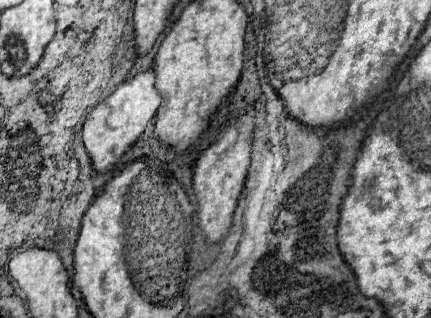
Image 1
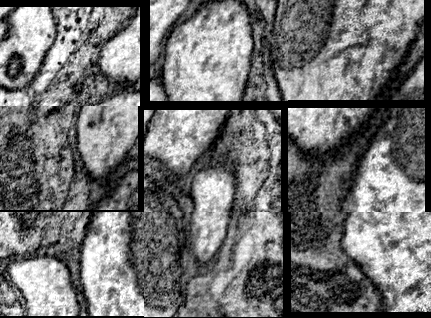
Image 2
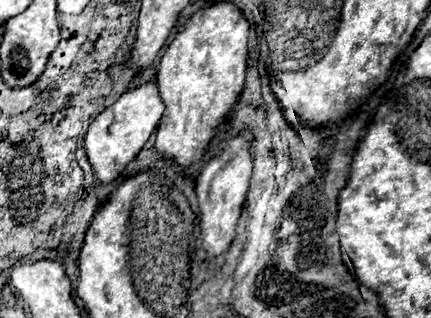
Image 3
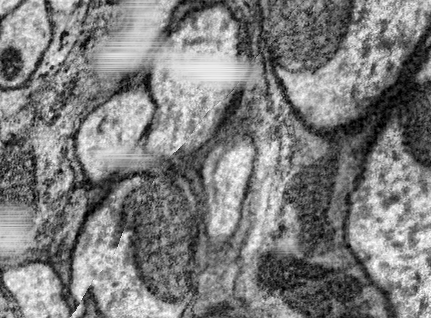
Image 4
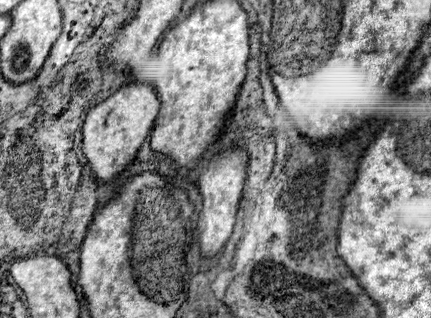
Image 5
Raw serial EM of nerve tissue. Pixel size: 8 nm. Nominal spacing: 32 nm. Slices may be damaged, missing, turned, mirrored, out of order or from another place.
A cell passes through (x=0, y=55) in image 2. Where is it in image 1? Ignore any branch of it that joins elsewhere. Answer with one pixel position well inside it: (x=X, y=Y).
(x=23, y=32)

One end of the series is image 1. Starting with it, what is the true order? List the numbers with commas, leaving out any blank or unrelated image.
1, 3, 4, 5, 2

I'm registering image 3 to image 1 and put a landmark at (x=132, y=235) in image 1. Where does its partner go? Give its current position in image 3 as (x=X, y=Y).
(x=135, y=244)

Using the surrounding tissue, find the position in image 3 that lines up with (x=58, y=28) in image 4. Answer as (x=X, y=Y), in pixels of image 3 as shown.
(x=68, y=29)

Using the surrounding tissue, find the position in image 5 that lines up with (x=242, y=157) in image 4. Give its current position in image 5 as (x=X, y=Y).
(x=236, y=164)

